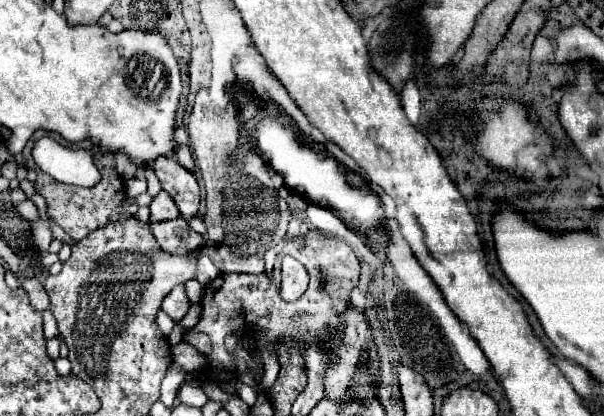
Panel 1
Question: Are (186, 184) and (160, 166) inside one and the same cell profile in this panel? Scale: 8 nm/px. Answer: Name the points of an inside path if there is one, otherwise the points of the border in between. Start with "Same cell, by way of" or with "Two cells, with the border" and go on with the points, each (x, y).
Same cell, by way of (181, 180)

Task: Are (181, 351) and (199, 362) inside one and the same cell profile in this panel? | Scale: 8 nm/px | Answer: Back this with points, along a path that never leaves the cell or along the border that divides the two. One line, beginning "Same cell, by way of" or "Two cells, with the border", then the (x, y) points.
Same cell, by way of (189, 358)

